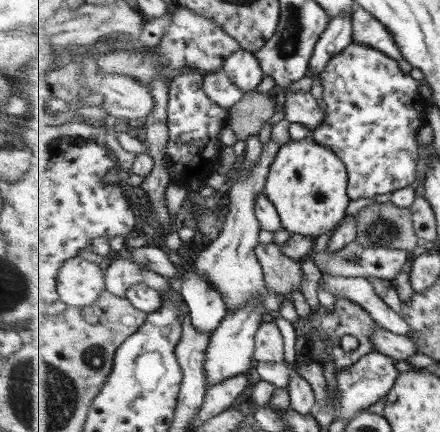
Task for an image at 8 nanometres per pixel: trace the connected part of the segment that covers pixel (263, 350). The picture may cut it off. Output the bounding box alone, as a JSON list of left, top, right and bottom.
[255,322,284,362]

